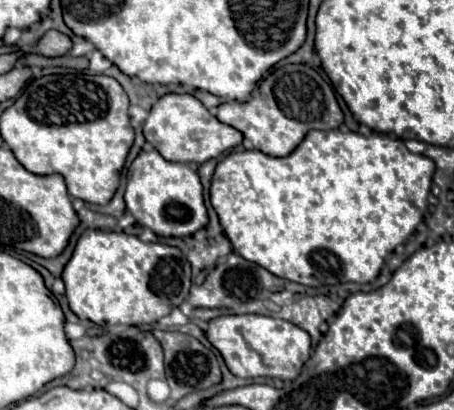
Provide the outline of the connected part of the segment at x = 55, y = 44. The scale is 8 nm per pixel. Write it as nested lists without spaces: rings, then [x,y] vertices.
[[[48,31],[36,45],[36,53],[44,57],[60,57],[72,49],[72,41],[68,35],[60,31]]]

